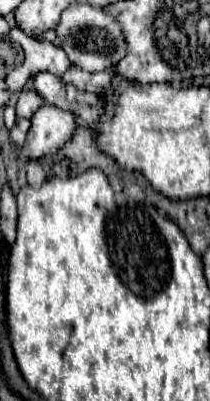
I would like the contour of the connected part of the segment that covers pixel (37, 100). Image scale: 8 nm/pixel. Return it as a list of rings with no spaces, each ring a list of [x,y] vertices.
[[[22,90],[16,104],[16,118],[32,118],[32,114],[44,106],[44,98],[36,90]]]

